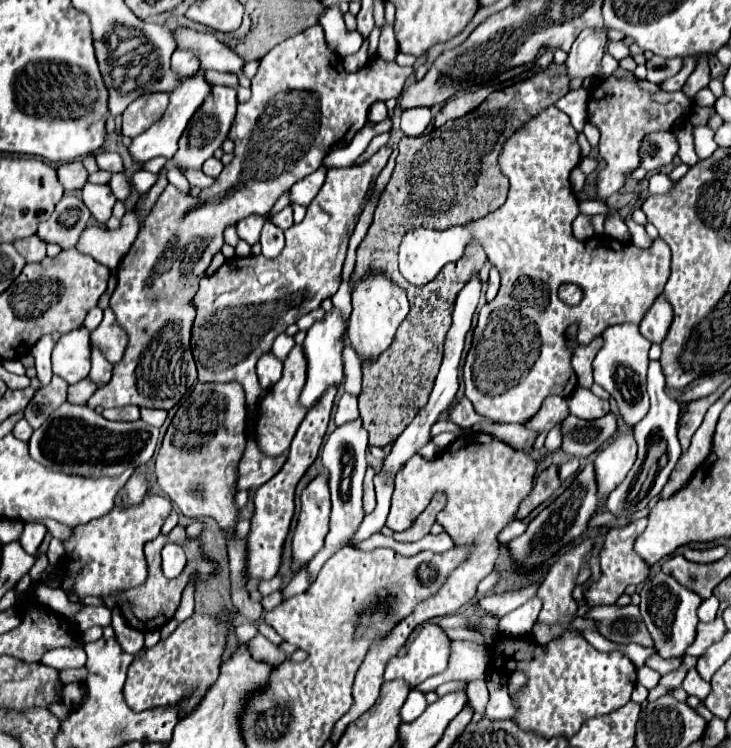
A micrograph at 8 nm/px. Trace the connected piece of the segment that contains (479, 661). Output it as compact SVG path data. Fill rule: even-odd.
M456 641L452 645L456 651L452 651L452 661L448 669L442 675L430 677L424 683L416 685L418 691L428 693L434 691L438 685L460 679L460 681L472 681L472 679L484 679L488 673L488 649L474 641Z

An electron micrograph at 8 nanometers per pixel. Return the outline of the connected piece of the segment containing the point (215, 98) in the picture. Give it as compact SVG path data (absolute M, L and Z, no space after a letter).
M212 87L210 97L204 101L204 105L196 111L196 115L192 117L192 121L188 123L184 135L180 137L180 149L176 151L176 155L170 159L170 163L178 169L178 171L186 171L186 169L202 169L202 163L206 159L210 159L214 155L214 151L222 145L222 141L228 137L228 131L232 127L234 115L236 115L236 107L238 107L238 99L236 99L236 89L228 89L228 87Z

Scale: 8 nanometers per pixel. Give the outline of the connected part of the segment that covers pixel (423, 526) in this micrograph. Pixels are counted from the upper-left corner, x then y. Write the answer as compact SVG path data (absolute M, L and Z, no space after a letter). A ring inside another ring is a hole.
M440 497L432 499L430 505L426 507L426 511L424 511L422 515L418 515L416 523L412 523L412 527L410 527L408 531L394 533L394 537L400 539L400 541L418 541L418 539L422 539L426 533L430 533L430 527L434 525L436 515L438 515L438 511L440 511L442 507L444 507L444 501L442 501Z

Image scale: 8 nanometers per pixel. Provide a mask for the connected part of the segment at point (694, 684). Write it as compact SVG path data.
M692 667L692 669L686 673L686 679L684 679L684 683L682 683L682 689L684 689L688 695L696 695L698 699L706 699L708 693L710 693L710 683L706 683L706 681L698 675L696 667Z

